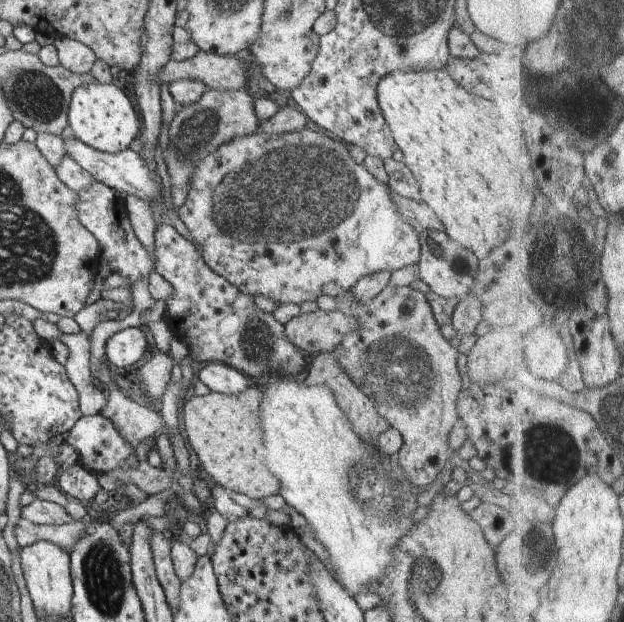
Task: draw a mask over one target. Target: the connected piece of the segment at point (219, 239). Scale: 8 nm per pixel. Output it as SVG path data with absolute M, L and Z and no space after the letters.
M303 128L290 134L267 135L255 131L250 135L240 135L240 138L234 137L194 163L187 186L188 192L184 197L184 203L177 209L178 218L199 245L202 251L201 258L206 266L222 279L226 279L230 285L234 285L244 296L253 297L258 294L266 299L269 298L272 302L293 303L299 306L303 302L316 300L320 295L332 298L340 296L348 292L364 275L384 270L393 272L402 267L416 266L418 263L420 255L418 233L399 214L391 199L390 191L376 181L368 171L363 170L362 165L357 165L349 157L346 145L322 133Z

